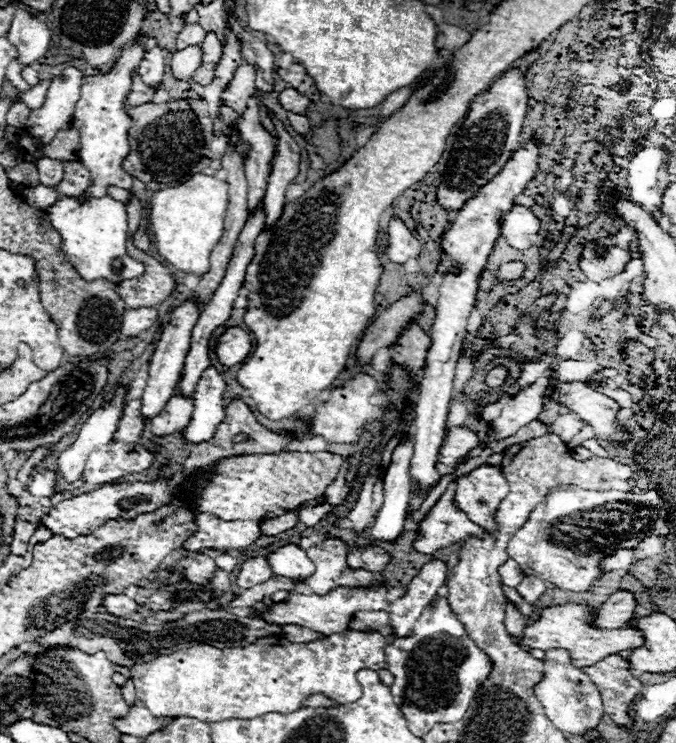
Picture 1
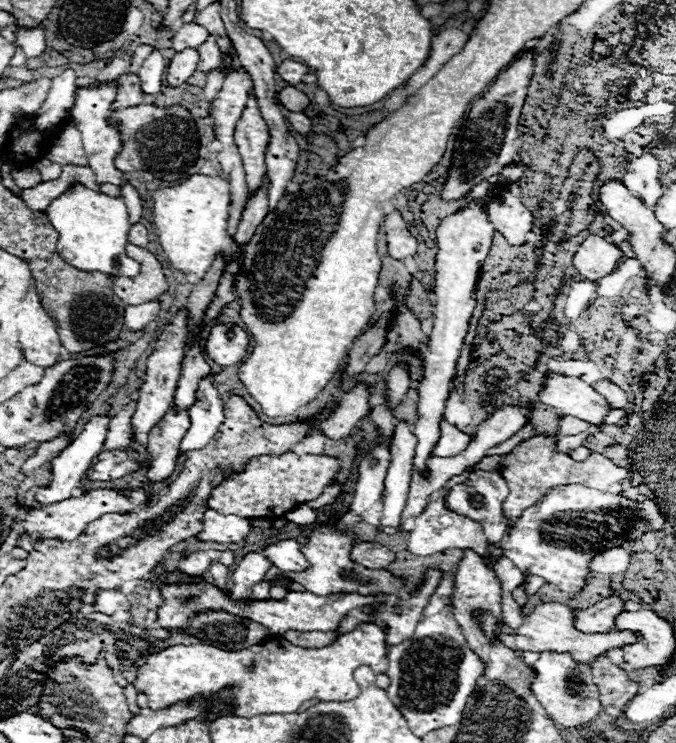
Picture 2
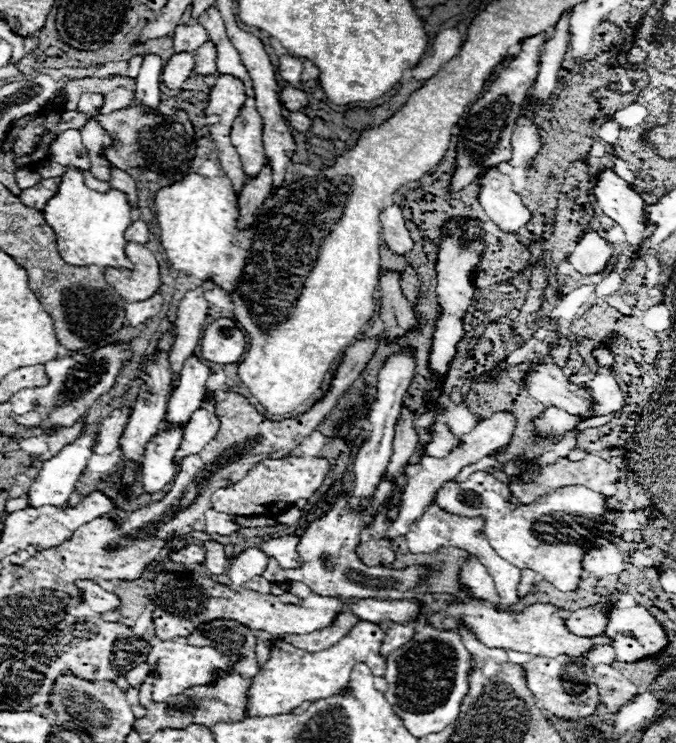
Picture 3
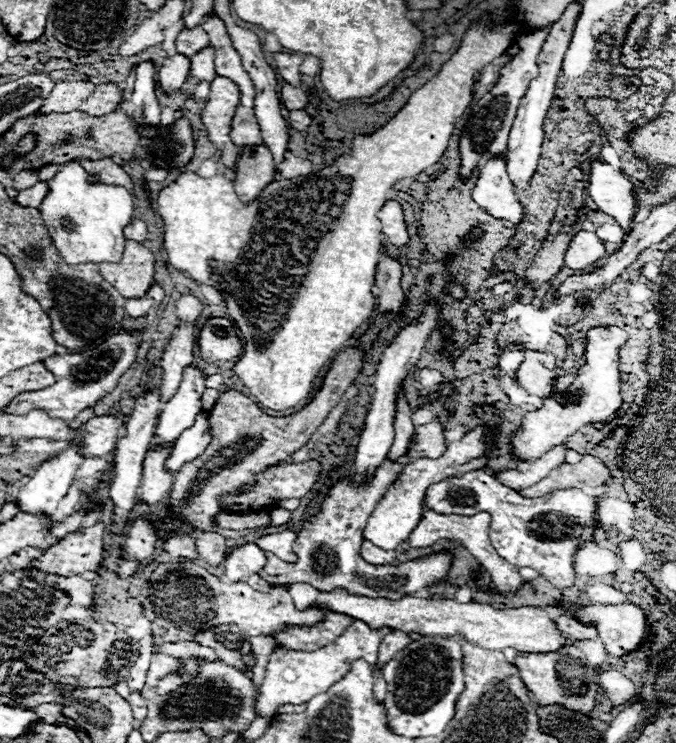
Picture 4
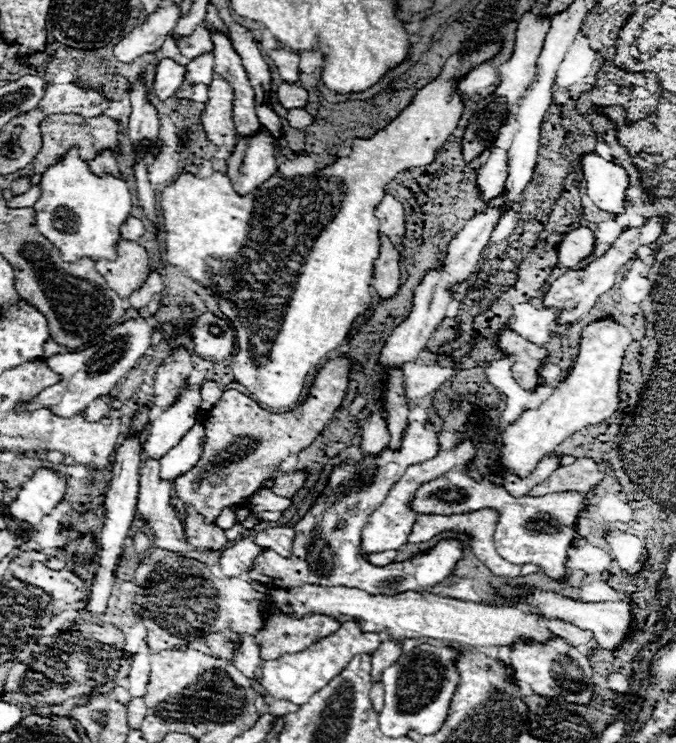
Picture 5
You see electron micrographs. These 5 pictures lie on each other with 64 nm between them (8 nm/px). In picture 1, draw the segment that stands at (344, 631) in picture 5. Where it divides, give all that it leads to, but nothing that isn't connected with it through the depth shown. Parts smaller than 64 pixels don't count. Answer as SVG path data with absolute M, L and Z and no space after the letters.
M346 630L344 634L332 634L324 640L308 644L292 644L282 636L260 638L252 646L244 648L214 648L208 644L192 646L172 654L158 656L146 664L132 666L132 682L136 686L136 698L146 704L146 708L158 716L192 716L208 724L228 720L228 718L254 718L268 712L288 714L300 708L300 704L312 694L324 694L340 704L356 702L362 696L362 686L356 680L356 672L362 668L384 670L388 662L384 658L384 648L388 640L378 632Z

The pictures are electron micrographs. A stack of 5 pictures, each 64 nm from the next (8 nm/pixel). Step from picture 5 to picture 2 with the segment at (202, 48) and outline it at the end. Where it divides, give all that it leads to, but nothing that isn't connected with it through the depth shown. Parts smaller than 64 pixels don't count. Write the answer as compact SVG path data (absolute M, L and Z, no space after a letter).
M184 24L174 34L174 50L186 50L186 48L198 48L202 42L206 42L210 34L200 24Z

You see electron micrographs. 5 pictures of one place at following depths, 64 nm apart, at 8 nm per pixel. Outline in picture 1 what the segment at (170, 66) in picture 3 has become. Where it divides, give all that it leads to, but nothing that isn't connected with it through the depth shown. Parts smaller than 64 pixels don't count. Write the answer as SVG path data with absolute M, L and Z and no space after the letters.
M188 46L188 48L174 54L172 76L176 80L190 80L200 66L202 66L202 48L200 46Z

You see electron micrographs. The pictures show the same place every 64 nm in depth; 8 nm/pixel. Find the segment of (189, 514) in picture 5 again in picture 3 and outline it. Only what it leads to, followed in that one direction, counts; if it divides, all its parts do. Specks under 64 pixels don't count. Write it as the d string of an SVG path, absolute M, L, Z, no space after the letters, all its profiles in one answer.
M208 540L204 544L204 550L206 550L206 558L204 558L204 564L208 568L208 572L212 574L222 574L226 572L228 568L228 558L224 554L224 546L220 542L214 542L214 540Z

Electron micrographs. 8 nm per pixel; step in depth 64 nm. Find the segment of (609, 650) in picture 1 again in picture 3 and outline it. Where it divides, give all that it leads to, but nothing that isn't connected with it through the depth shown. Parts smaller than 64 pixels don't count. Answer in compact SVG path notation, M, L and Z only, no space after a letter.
M456 602L450 604L444 610L438 610L430 614L428 624L442 630L458 630L464 622L466 628L488 648L504 648L504 650L516 650L516 652L528 652L534 656L558 656L558 654L570 654L570 656L582 656L586 654L594 644L610 644L610 638L596 636L596 638L580 638L566 630L564 620L554 616L558 608L550 604L532 604L522 612L502 612L494 610L490 606L484 606L482 602Z

